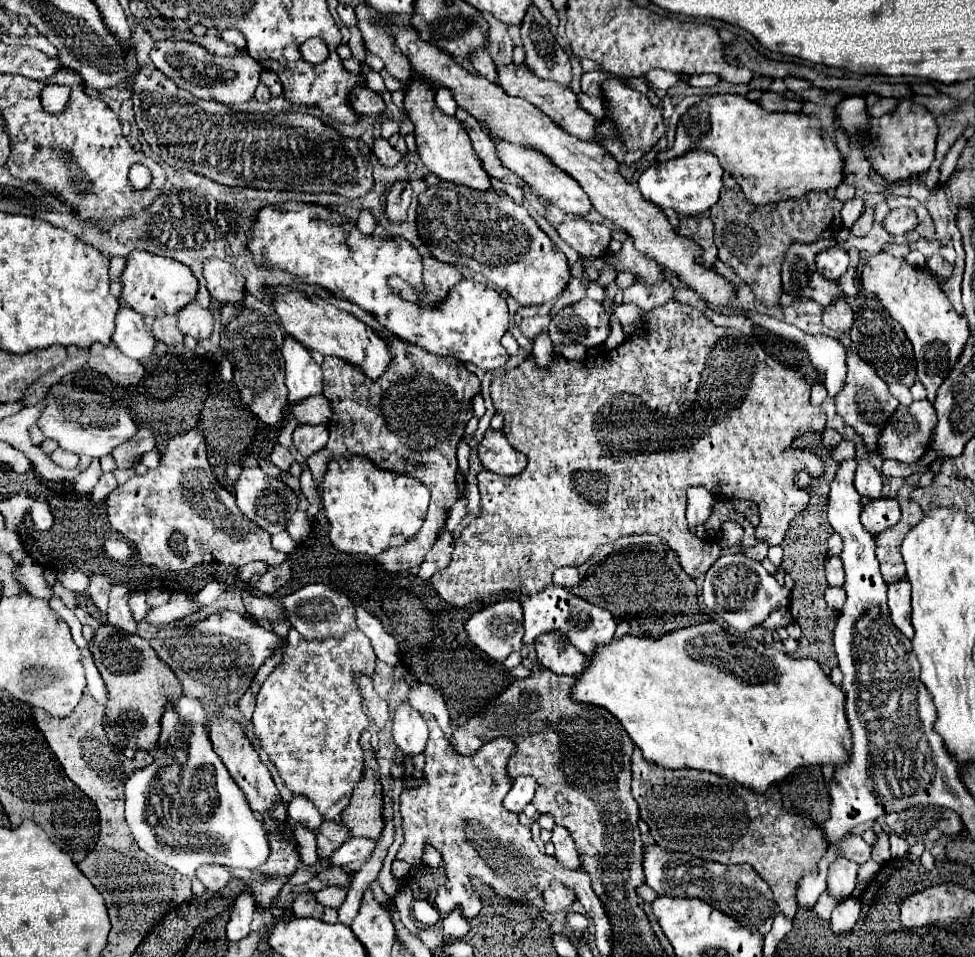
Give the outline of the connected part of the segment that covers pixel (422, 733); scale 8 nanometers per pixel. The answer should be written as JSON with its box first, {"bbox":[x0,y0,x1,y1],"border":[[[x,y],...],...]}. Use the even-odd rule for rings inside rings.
{"bbox":[392,699,428,755],"border":[[[402,699],[398,703],[398,707],[394,709],[394,721],[392,721],[392,737],[394,743],[406,751],[408,755],[412,753],[420,753],[426,747],[428,741],[428,727],[426,721],[422,717],[422,713],[418,713],[408,699]]]}

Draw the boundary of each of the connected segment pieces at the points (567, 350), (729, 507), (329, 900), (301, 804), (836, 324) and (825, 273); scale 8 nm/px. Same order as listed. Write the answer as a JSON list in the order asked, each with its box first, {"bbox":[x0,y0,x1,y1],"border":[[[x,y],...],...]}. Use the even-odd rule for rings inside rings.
[{"bbox":[556,345,586,361],"border":[[[574,345],[574,347],[556,347],[556,349],[558,349],[558,353],[564,359],[570,359],[570,361],[580,361],[584,357],[584,353],[586,353],[586,349],[580,347],[580,345]]]},{"bbox":[708,499,744,535],"border":[[[726,499],[724,501],[716,501],[714,511],[712,511],[710,519],[708,519],[708,529],[712,529],[712,535],[720,531],[724,521],[736,521],[736,523],[744,521],[736,511],[736,501],[726,501]]]},{"bbox":[316,885,348,909],"border":[[[330,885],[330,887],[324,887],[322,891],[316,891],[316,899],[318,899],[318,903],[322,903],[326,907],[338,909],[342,905],[342,901],[346,899],[346,893],[348,893],[348,887]]]},{"bbox":[288,795,323,835],"border":[[[294,795],[294,799],[292,799],[290,805],[288,805],[288,815],[290,819],[292,819],[292,823],[306,826],[312,830],[315,835],[323,822],[323,818],[318,809],[312,807],[312,803],[308,803],[308,801],[304,801],[302,797],[296,797],[296,795]]]},{"bbox":[822,301,854,331],"border":[[[836,301],[830,307],[824,309],[824,317],[822,323],[834,331],[848,331],[854,325],[854,317],[852,317],[852,309],[846,301]]]},{"bbox":[816,247,848,279],"border":[[[842,247],[824,249],[816,255],[818,273],[826,279],[838,279],[848,269],[848,253]]]}]

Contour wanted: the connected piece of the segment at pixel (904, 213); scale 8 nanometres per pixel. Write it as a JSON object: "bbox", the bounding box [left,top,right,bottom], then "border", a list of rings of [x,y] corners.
{"bbox":[884,207,918,235],"border":[[[908,207],[894,209],[884,219],[884,229],[890,235],[906,235],[906,233],[914,231],[916,227],[918,227],[918,215],[914,209],[908,209]]]}

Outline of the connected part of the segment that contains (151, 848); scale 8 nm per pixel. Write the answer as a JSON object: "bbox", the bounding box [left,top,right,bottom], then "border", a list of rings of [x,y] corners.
{"bbox":[126,703,270,879],"border":[[[168,703],[168,709],[162,717],[162,733],[154,753],[154,763],[144,769],[136,769],[126,781],[126,823],[136,843],[150,857],[192,879],[194,871],[206,863],[258,869],[260,865],[266,863],[270,855],[270,843],[264,825],[248,807],[244,793],[236,787],[224,763],[220,763],[220,757],[212,751],[212,743],[204,727],[182,721],[174,703]]]}

